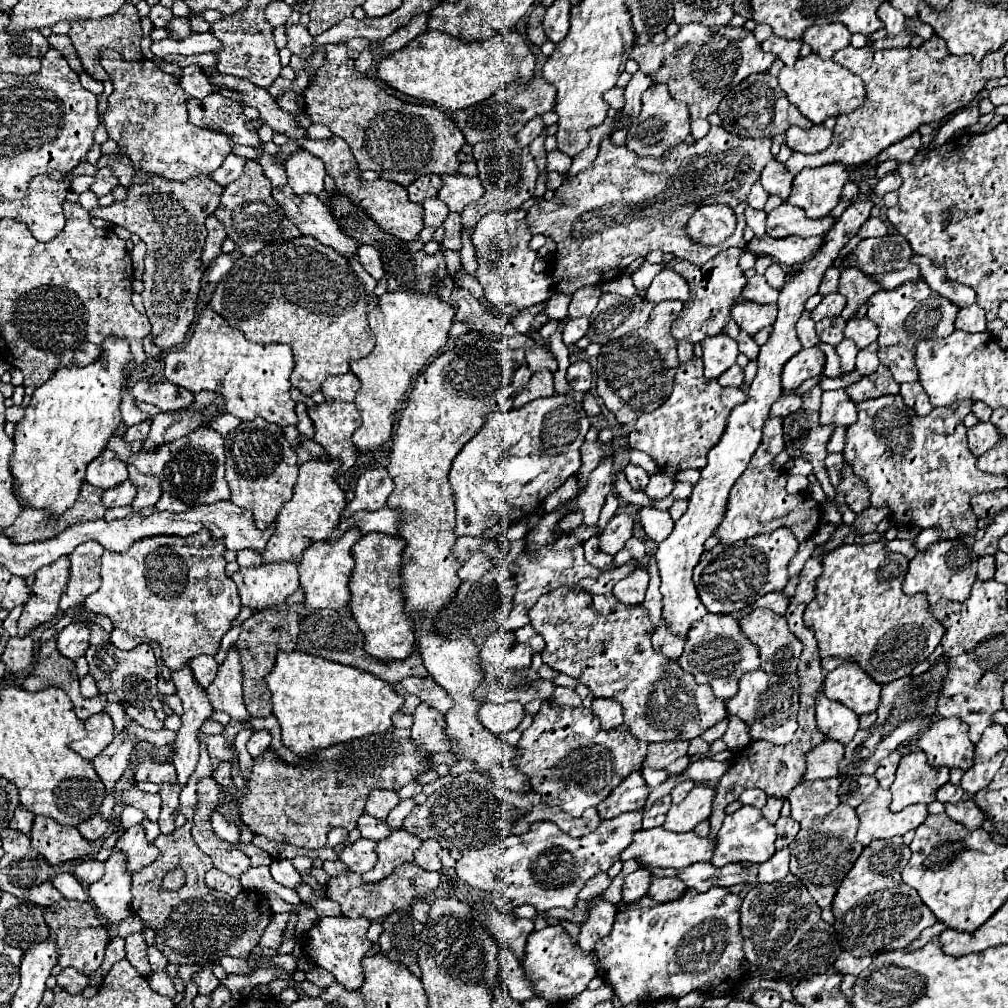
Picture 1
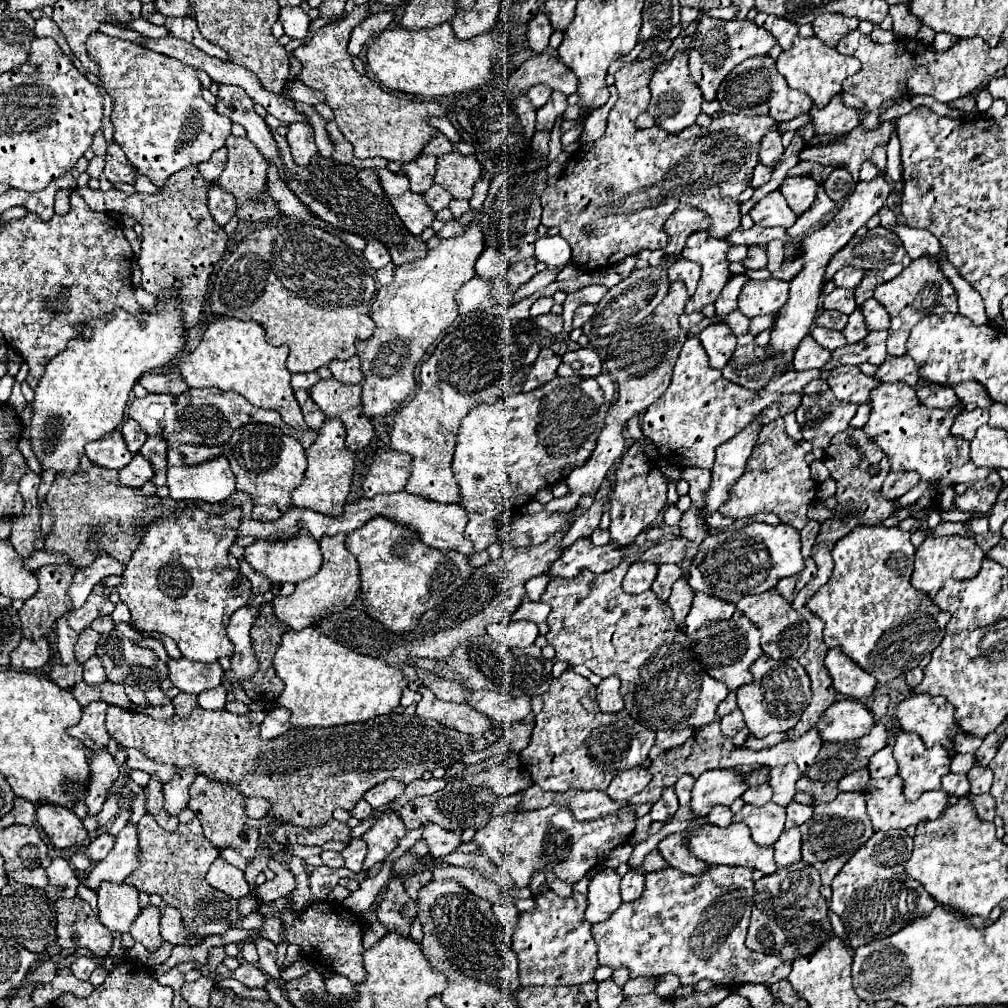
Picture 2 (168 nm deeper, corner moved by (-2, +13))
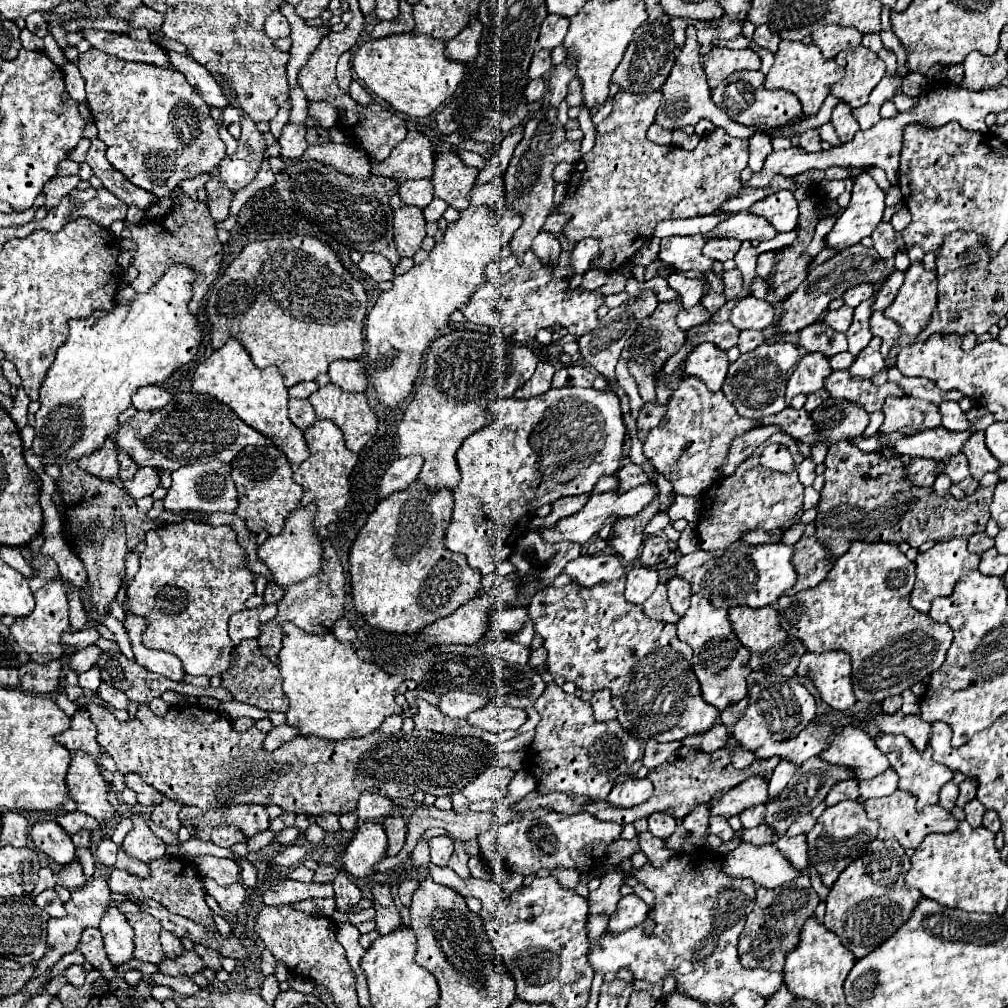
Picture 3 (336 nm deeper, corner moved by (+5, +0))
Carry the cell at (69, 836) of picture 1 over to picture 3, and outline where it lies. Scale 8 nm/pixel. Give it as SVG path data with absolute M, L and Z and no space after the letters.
M40 821L32 827L30 831L34 845L44 851L52 861L60 865L68 865L76 855L74 855L74 845L68 837L68 833L54 821Z

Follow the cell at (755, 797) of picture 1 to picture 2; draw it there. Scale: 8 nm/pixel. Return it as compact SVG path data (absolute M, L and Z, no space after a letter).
M757 784L757 786L749 786L747 792L743 792L741 798L743 798L747 804L763 806L763 804L767 804L767 802L771 800L771 794L773 794L773 790L771 790L769 784Z

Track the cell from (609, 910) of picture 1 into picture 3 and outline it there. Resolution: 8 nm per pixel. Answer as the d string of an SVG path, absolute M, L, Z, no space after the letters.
M620 867L608 871L602 877L602 883L596 891L590 891L588 895L588 905L590 905L590 915L612 915L618 901L622 899L620 887L624 885L626 879L626 871L622 871Z

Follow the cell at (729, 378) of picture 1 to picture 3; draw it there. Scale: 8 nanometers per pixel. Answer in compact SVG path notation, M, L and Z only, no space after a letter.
M764 343L756 347L754 351L742 353L736 363L730 365L728 377L724 381L724 395L726 399L738 409L742 417L750 419L762 419L766 415L780 413L786 407L784 391L786 391L786 381L794 365L798 363L798 347L792 343Z

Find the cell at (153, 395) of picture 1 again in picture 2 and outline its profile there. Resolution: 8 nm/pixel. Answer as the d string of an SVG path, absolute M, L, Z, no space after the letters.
M143 374L139 378L139 384L147 392L165 392L165 394L183 394L189 390L189 386L183 382L181 374Z

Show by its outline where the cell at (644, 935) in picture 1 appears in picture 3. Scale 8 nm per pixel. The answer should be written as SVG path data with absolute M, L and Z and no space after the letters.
M706 847L682 851L682 855L672 857L662 867L646 861L640 869L632 869L632 875L656 895L656 905L648 913L656 921L656 929L652 935L646 935L644 925L640 925L616 937L610 933L602 935L598 945L590 945L588 955L596 973L628 967L634 979L646 979L648 983L674 975L680 993L716 1005L722 1005L744 987L766 999L776 993L784 981L782 975L768 969L744 969L736 951L746 917L754 907L754 881L728 877L720 869L718 855Z

